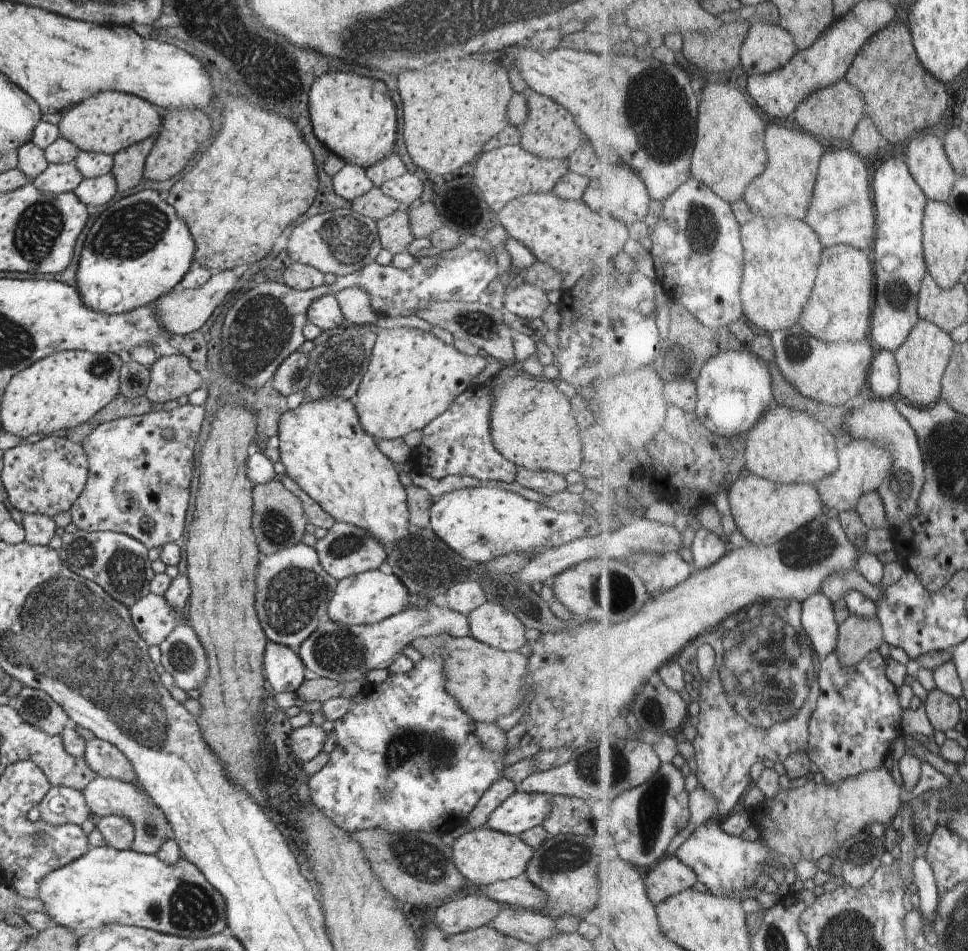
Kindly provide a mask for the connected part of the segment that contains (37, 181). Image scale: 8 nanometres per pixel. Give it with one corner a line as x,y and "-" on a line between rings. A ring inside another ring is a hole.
72,161
68,164
49,163
46,170
32,181
40,192
64,194
73,192
82,182
82,179
82,173
76,168
74,161

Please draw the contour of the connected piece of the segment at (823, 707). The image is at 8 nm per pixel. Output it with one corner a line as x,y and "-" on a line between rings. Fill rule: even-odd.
874,651
865,660
856,666
848,666
842,662
842,654
833,652
825,657
822,663
822,678
819,679
823,688
823,694
819,700
819,706
814,713
811,722
812,748
809,752
824,774
825,783
842,784
850,778
856,778
870,770
884,767
888,755
893,752
892,746
898,738
904,736
904,713
906,708
902,706
900,686
888,674
889,660
884,654

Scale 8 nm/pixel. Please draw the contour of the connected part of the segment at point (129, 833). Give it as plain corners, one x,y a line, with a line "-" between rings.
104,815
95,821
95,828
104,837
105,844
116,850
131,849
135,839
135,828
128,818

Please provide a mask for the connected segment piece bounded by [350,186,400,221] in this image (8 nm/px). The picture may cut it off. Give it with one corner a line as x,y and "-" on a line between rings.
374,186
366,194
354,198
350,205
358,214
378,221
394,214
400,203

